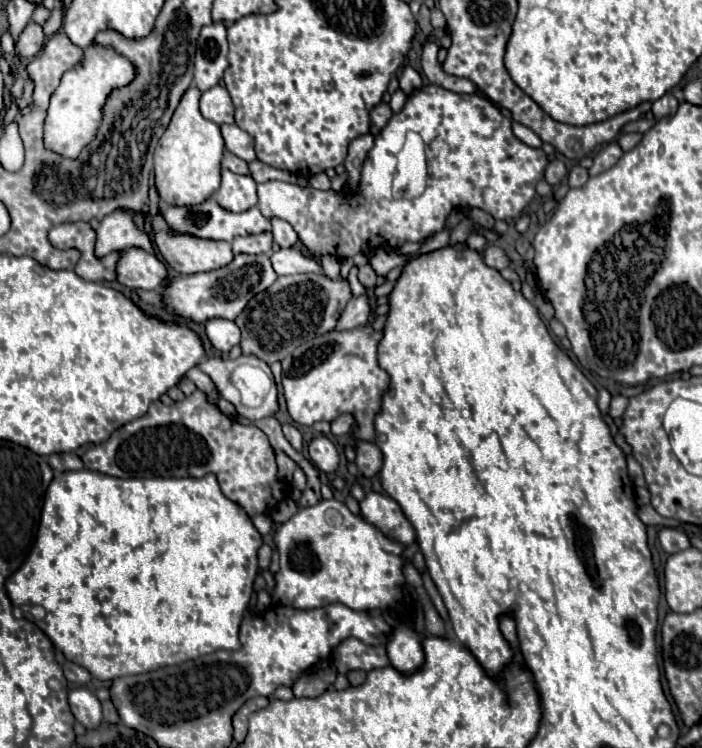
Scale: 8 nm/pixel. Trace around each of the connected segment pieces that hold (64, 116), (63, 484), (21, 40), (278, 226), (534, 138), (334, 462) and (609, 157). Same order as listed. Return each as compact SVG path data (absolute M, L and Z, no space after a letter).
M90 45L84 51L84 61L80 67L64 73L60 87L54 91L48 107L48 117L44 125L44 143L48 149L64 155L76 157L92 139L100 125L100 109L112 87L128 85L134 77L134 69L128 59L116 55L112 49Z
M88 469L66 471L52 479L46 491L44 507L42 507L36 545L30 557L26 559L26 563L14 575L8 577L6 591L16 607L26 609L28 603L44 607L46 617L42 621L34 619L34 623L50 637L54 647L58 647L68 661L74 661L86 667L100 681L112 681L124 675L140 675L144 671L156 671L156 667L186 663L202 655L216 653L220 649L240 649L238 629L252 597L252 585L258 573L260 547L262 547L262 535L252 525L246 511L220 491L214 475L206 475L202 479L192 479L192 477L118 479L118 477L110 477L110 475L88 471Z
M30 21L16 41L16 55L22 59L30 59L42 49L42 45L44 45L44 31L38 23Z
M272 217L272 235L274 235L274 241L280 245L280 247L294 247L300 239L294 231L294 227L284 221L284 219L278 219L278 217Z
M514 123L514 135L522 141L522 143L526 143L526 145L530 145L530 147L536 147L536 149L540 149L542 147L542 141L540 141L540 137L532 131L532 129L528 129L528 127L524 127L524 125L520 125L520 123Z
M324 435L314 437L312 443L310 443L310 447L308 447L308 451L310 451L312 463L314 463L320 471L324 471L324 473L334 473L334 471L338 469L340 455L338 455L334 443L332 443L328 437L324 437Z
M616 141L608 143L608 145L606 145L602 151L598 151L598 155L594 157L594 165L590 167L590 175L596 177L596 175L612 169L612 167L618 163L618 159L622 157L622 153L624 153L624 151L618 147Z

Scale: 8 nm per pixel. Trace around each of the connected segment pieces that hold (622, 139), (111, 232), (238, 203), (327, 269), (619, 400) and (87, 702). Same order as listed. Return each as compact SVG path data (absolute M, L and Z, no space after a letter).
M624 133L618 137L618 143L624 151L630 151L632 147L636 147L640 143L640 139L642 139L642 133Z
M116 209L112 211L112 215L106 215L96 233L98 233L96 239L98 257L104 257L114 249L128 249L128 247L140 247L150 255L154 255L150 237L146 235L144 229L140 229L134 223L134 217L124 209Z
M222 169L222 183L216 191L216 201L228 211L246 211L258 203L256 181L250 175L236 175Z
M324 255L320 259L322 267L324 267L324 273L330 277L330 279L336 279L340 275L340 259L336 255Z
M618 395L618 397L612 397L612 403L610 403L610 411L608 413L610 413L612 419L618 419L626 411L626 407L628 407L628 399L622 397L622 395Z
M86 687L72 689L68 695L68 701L70 701L70 709L72 709L76 721L80 721L86 729L98 729L100 727L102 705L90 689L86 689Z

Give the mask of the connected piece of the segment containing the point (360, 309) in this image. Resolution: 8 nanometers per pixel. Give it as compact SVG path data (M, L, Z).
M358 295L358 297L352 297L342 313L342 317L338 319L338 325L336 329L354 329L362 323L366 323L372 315L372 305L370 305L370 299L368 295Z

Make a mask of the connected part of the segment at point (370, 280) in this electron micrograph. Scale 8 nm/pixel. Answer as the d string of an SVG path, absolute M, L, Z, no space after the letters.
M366 263L366 265L360 267L360 271L358 271L358 279L360 279L360 283L362 283L366 289L376 287L376 271L372 269L370 263Z

